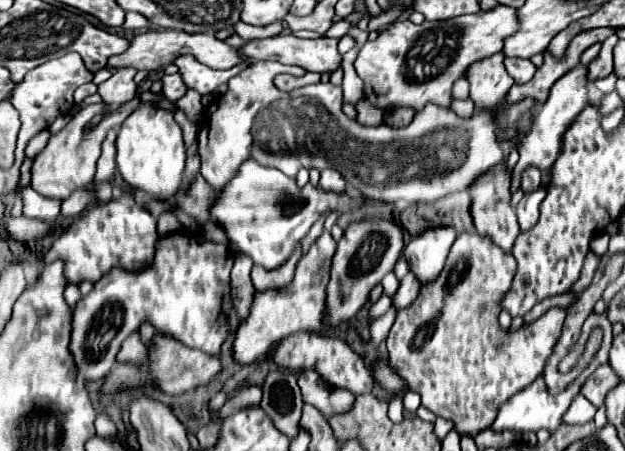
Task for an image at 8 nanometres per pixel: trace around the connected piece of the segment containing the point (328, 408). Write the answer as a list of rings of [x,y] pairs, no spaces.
[[[306,371],[297,381],[304,403],[314,405],[326,419],[344,415],[354,407],[354,395],[350,391],[328,387],[314,371]]]

